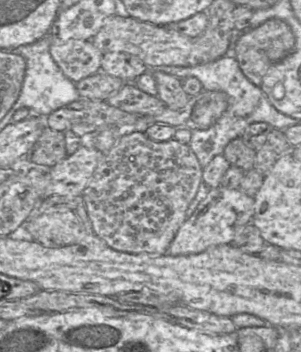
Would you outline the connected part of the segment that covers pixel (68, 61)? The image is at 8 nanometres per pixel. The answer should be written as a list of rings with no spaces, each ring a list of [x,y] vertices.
[[[52,36],[50,54],[64,75],[74,83],[101,71],[103,52],[92,41],[62,41]]]

